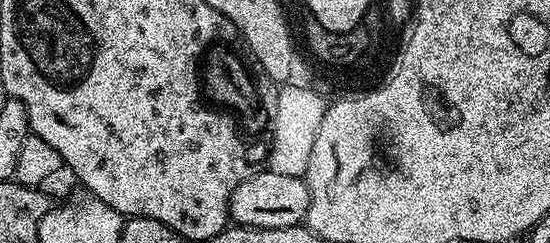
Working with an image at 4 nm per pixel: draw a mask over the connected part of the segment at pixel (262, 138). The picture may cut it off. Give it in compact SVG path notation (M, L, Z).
M235 27L232 34L223 38L211 38L201 46L200 53L193 61L193 71L199 107L203 107L204 111L209 111L214 116L228 119L232 125L232 132L240 138L240 157L244 159L248 169L254 170L267 163L274 140L274 120L278 120L278 114L267 111L249 60L249 53L242 45L240 33Z

